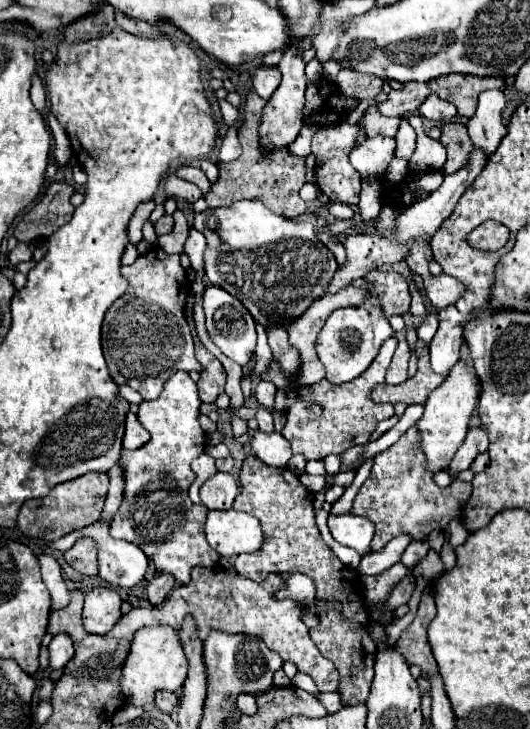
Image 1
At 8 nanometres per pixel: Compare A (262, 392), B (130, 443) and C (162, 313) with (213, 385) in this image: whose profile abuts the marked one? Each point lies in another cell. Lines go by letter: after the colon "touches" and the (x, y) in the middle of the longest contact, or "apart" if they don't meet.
A: apart
B: apart
C: touches (196, 356)

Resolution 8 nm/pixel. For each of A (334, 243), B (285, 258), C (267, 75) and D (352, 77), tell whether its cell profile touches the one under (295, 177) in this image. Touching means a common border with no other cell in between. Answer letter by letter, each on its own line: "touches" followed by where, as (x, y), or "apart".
A: apart
B: touches (260, 201)
C: touches (259, 95)
D: apart

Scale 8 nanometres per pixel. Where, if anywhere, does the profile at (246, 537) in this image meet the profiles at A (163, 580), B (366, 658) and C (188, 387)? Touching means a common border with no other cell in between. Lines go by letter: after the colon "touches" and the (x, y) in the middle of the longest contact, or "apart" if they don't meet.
A: apart
B: touches (261, 528)
C: touches (206, 538)

